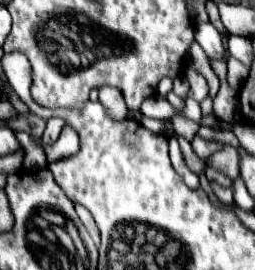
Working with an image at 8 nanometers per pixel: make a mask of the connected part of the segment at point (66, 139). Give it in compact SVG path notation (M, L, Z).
M69 125L63 127L59 139L49 147L49 145L43 145L45 147L45 153L47 153L47 161L55 161L55 159L61 159L61 157L69 157L73 153L79 151L79 137L77 137L77 131Z

